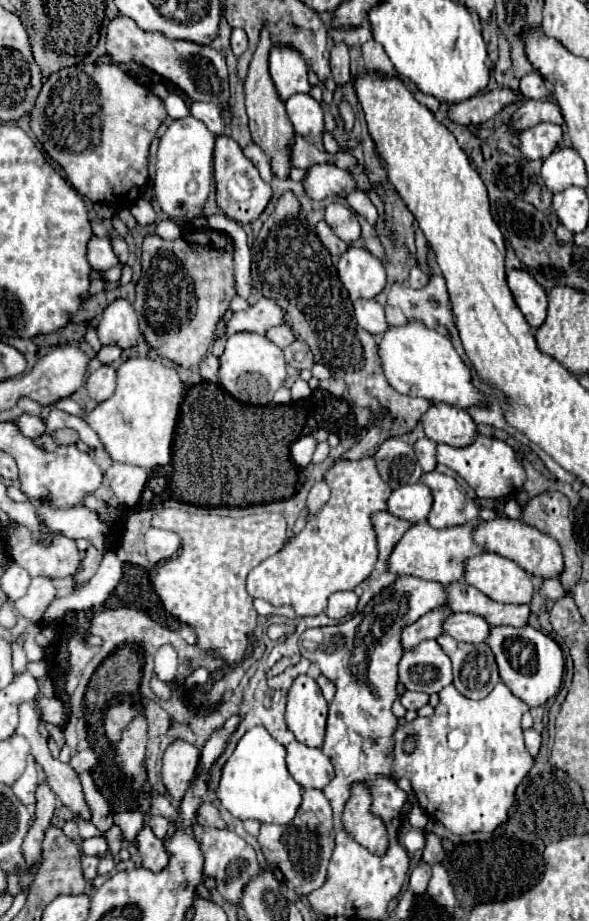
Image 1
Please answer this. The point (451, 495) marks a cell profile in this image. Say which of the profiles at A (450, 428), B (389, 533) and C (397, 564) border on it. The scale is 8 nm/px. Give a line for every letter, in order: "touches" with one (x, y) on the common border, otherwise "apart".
A: apart
B: apart
C: touches (448, 526)

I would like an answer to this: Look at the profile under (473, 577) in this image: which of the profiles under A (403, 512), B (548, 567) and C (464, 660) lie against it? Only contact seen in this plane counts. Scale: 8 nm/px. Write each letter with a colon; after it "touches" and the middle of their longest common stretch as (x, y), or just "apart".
A: apart
B: touches (511, 560)
C: apart

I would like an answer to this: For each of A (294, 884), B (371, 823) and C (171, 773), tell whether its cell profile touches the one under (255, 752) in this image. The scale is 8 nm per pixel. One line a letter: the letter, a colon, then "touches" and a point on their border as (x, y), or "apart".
A: touches (295, 813)
B: apart
C: apart

